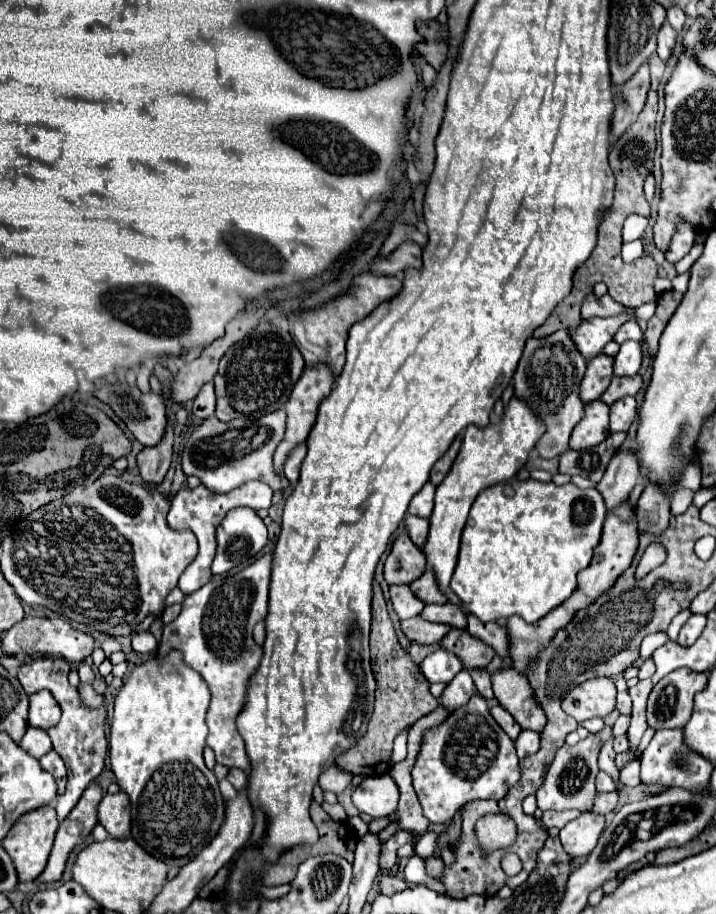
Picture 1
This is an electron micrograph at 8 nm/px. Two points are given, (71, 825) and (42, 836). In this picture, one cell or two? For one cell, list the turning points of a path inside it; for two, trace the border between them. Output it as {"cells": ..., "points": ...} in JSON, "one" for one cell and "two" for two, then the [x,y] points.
{"cells":"two","points":[[36,883],[37,877],[47,866],[60,822]]}

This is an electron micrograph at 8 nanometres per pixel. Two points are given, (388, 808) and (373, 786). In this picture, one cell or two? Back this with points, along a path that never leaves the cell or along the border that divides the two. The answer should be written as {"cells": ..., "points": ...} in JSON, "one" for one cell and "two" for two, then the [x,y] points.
{"cells":"one","points":[[378,797]]}

